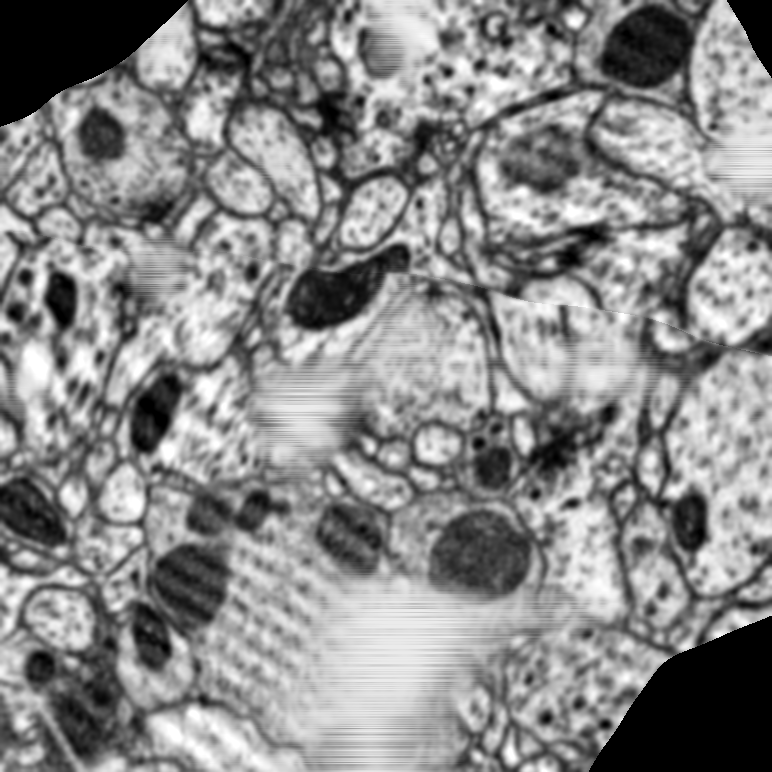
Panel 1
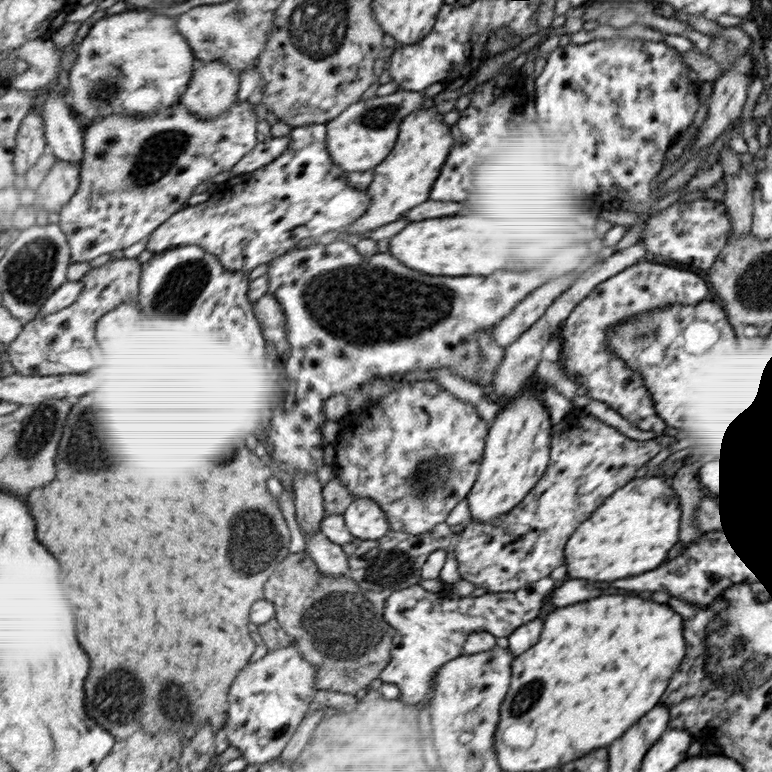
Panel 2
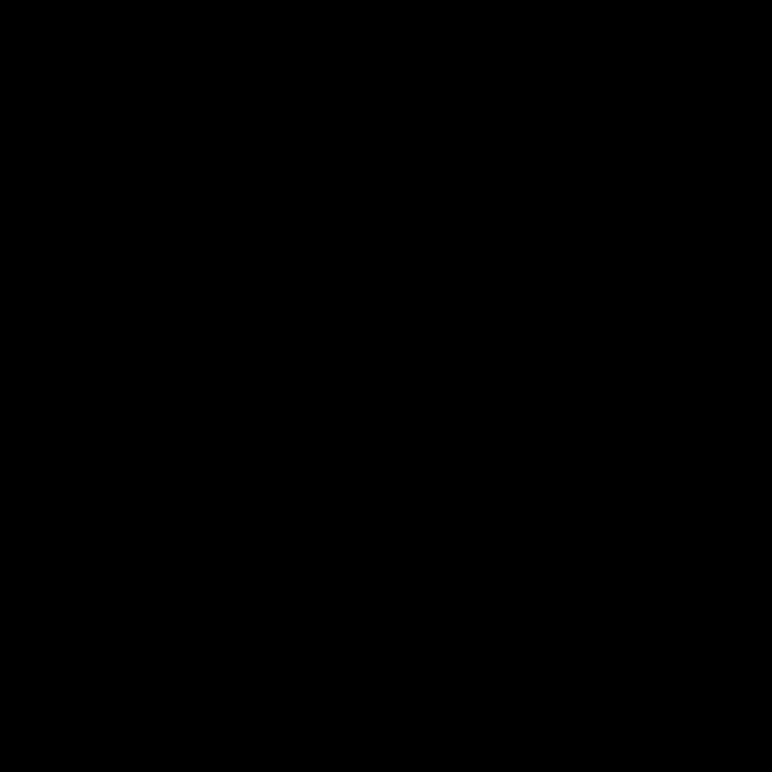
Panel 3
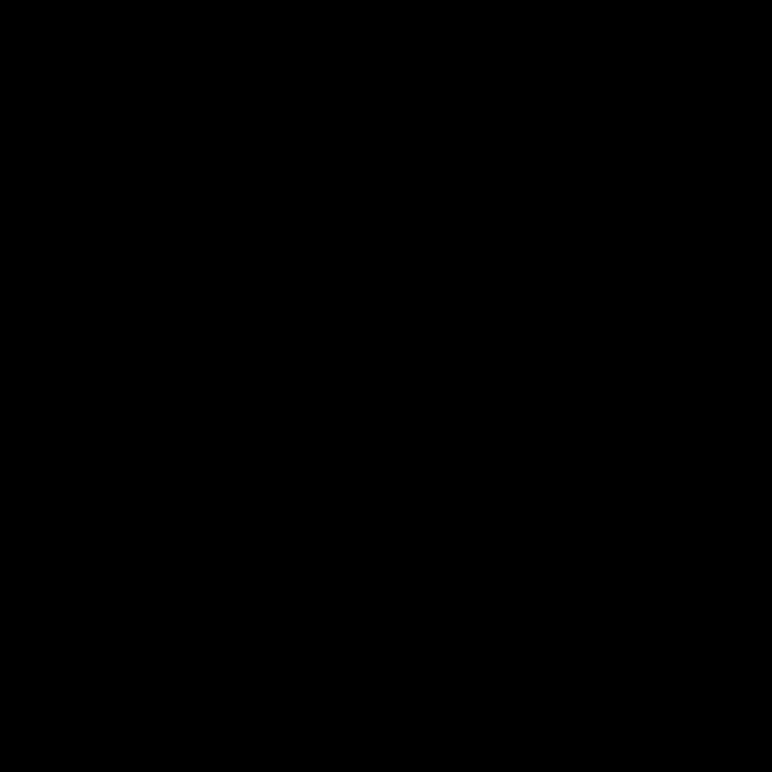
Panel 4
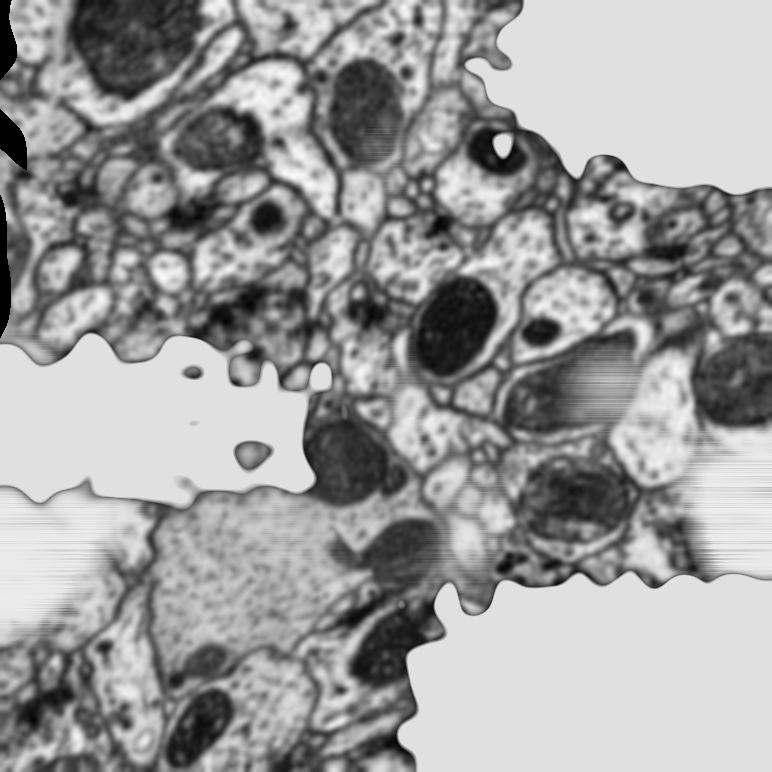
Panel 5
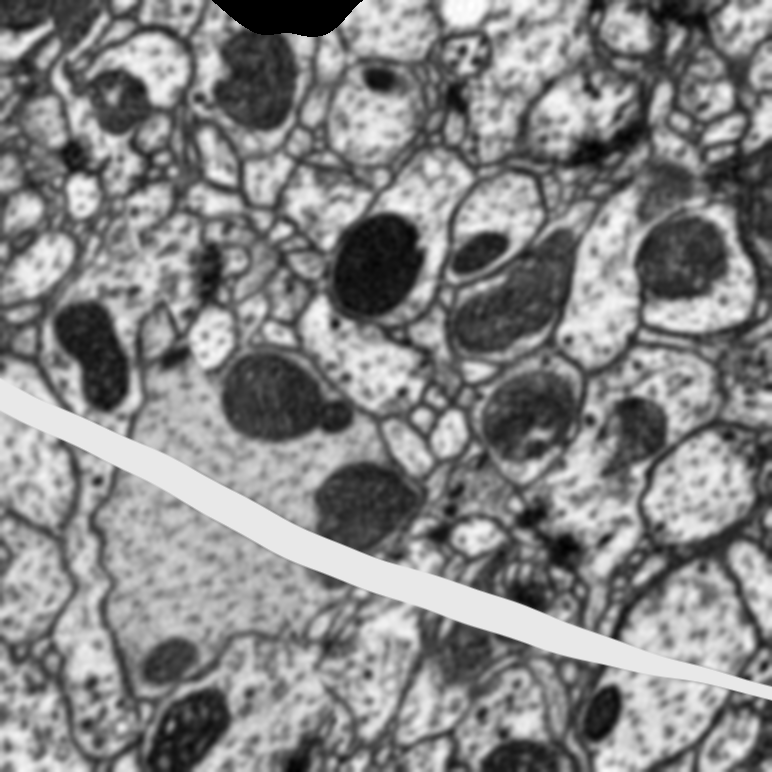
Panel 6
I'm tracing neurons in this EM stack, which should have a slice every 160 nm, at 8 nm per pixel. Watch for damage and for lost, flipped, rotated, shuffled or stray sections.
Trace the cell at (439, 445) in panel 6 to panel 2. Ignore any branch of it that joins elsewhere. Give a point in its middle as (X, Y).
(363, 519)

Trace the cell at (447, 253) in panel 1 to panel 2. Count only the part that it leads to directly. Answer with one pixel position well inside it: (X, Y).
(527, 312)

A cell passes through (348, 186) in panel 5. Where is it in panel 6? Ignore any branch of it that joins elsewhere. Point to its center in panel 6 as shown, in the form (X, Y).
(262, 177)

